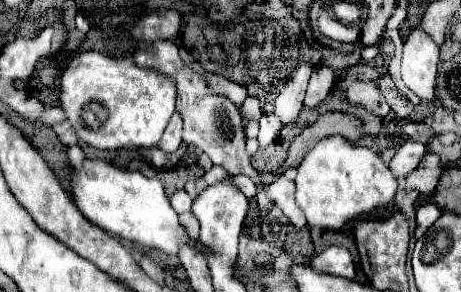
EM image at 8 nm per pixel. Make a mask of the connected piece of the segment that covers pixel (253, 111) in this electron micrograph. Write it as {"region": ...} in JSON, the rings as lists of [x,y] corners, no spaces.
{"region":[[[247,96],[247,98],[245,98],[245,102],[239,106],[239,114],[241,114],[245,126],[247,126],[247,122],[259,120],[259,118],[263,116],[263,112],[261,112],[261,108],[259,108],[259,102],[257,102],[253,96]]]}

